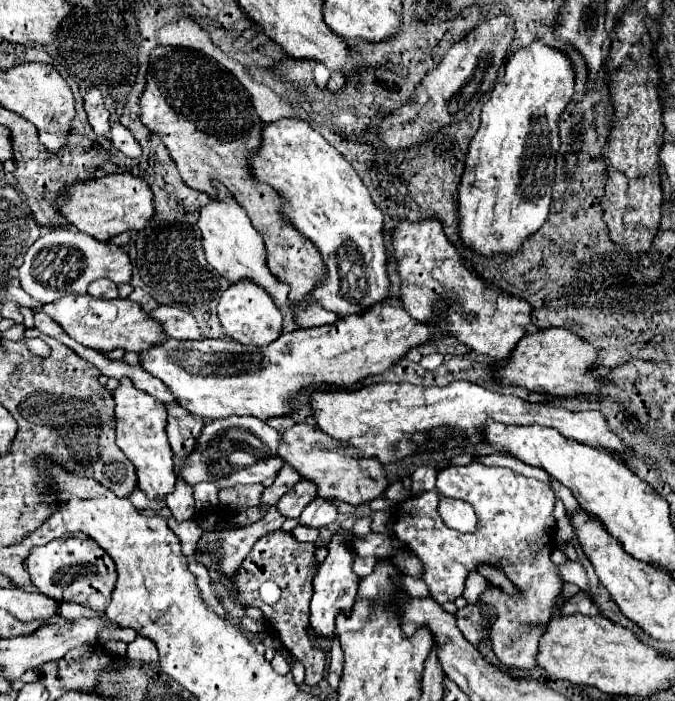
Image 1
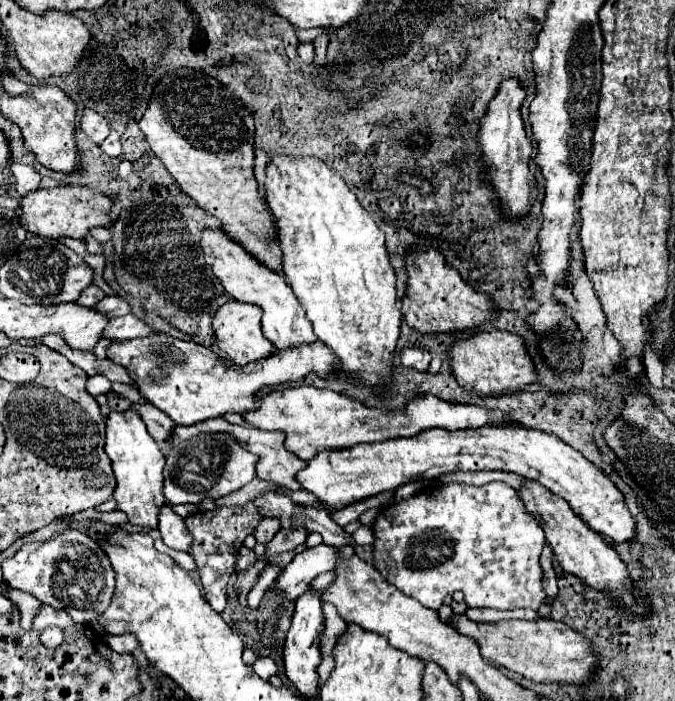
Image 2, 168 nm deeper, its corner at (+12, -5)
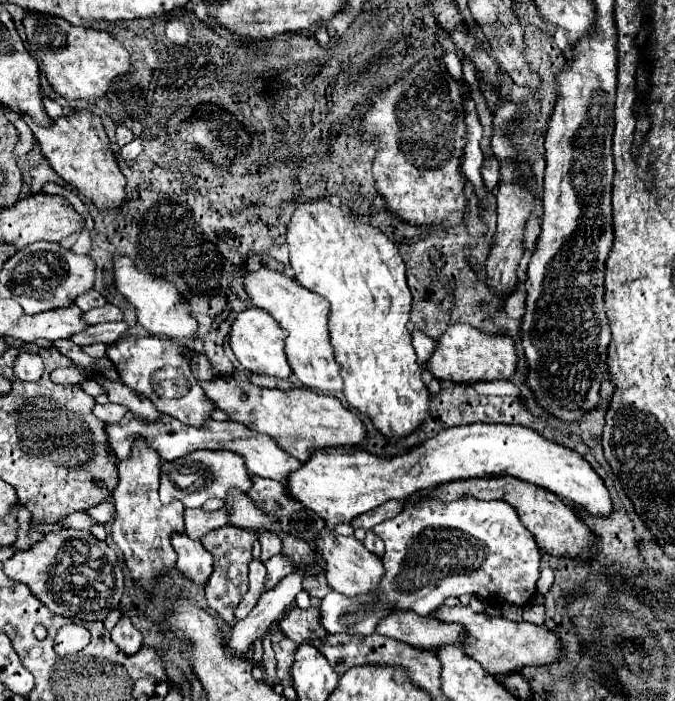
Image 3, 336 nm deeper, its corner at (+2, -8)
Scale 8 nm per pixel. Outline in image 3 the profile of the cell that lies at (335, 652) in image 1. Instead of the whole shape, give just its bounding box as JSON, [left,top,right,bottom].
[278,599,326,645]

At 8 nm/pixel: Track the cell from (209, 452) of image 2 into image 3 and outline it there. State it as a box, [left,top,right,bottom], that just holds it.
[160,451,252,507]

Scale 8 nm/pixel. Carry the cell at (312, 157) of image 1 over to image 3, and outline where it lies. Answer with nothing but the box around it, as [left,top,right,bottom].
[288,197,430,443]

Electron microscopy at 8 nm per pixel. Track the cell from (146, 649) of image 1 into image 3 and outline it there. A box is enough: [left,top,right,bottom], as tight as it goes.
[112,617,142,655]

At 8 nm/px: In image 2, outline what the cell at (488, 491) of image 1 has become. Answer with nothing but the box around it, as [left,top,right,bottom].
[374,482,546,610]

